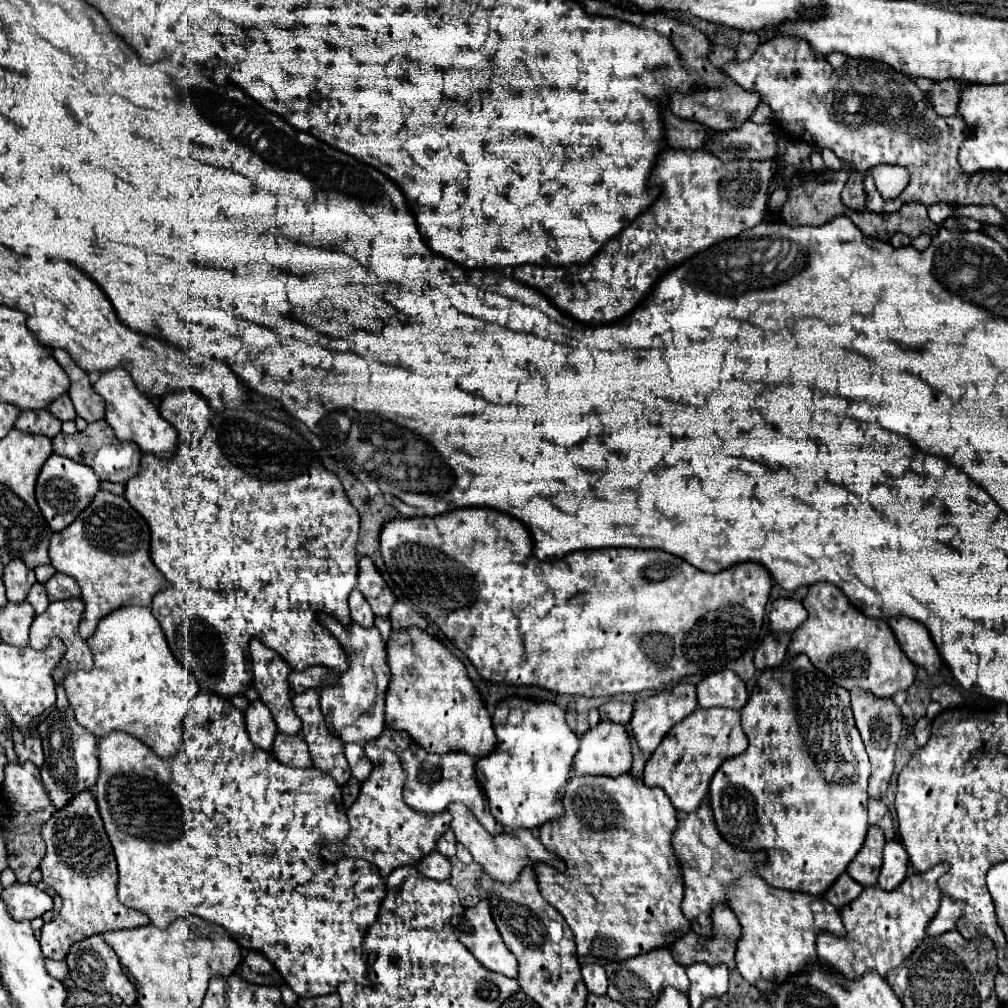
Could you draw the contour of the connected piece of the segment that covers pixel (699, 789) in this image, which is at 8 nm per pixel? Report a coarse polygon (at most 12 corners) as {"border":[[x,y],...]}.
{"border":[[696,709],[644,769],[680,813],[748,747],[734,709]]}

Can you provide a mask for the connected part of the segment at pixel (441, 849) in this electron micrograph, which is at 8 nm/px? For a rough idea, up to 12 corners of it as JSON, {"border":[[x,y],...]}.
{"border":[[452,829],[438,841],[438,853],[456,855],[456,835]]}

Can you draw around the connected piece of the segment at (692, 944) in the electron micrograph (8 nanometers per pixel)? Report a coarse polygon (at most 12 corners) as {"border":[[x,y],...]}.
{"border":[[716,905],[714,937],[686,933],[670,953],[680,965],[734,969],[740,923]]}

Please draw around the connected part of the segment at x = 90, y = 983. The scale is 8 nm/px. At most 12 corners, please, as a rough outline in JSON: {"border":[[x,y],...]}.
{"border":[[102,935],[72,945],[78,989],[136,1005],[136,987]]}

